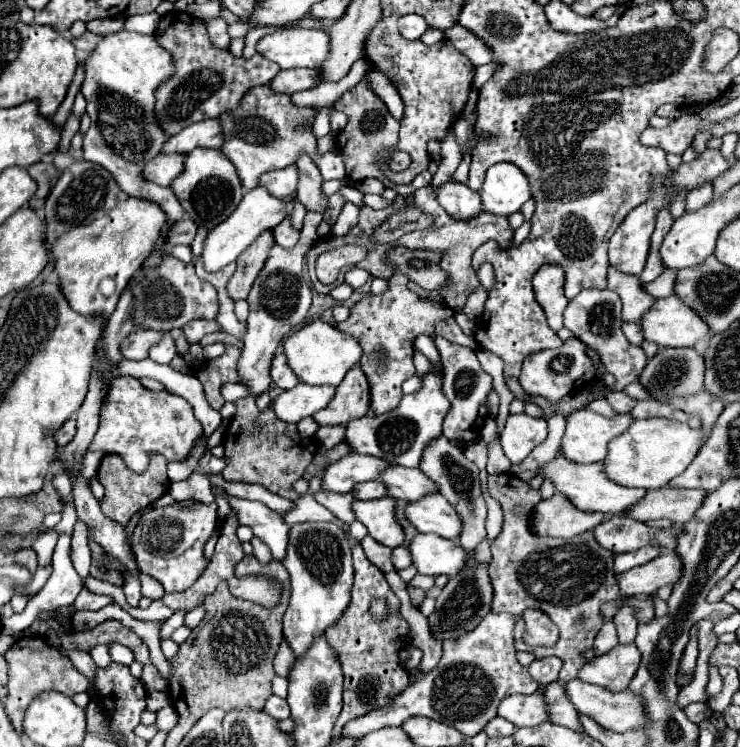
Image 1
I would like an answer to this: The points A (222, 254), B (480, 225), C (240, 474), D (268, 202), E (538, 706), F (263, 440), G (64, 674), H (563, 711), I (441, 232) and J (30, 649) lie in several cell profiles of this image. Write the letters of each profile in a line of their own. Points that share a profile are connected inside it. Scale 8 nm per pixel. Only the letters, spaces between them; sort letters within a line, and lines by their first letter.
A D
B I
C F
E
G J
H

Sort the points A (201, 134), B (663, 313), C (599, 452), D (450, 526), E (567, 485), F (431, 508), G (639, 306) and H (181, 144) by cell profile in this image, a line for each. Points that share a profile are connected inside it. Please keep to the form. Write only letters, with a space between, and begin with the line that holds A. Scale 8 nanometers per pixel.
A H
B
C
D F
E
G

